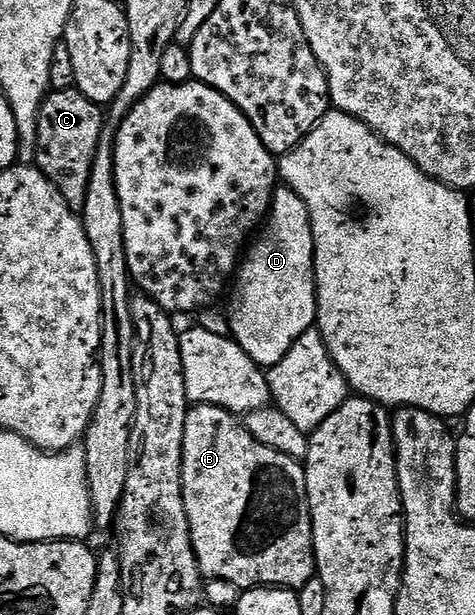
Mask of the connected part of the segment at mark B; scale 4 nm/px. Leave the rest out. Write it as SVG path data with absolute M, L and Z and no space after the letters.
M207 404L193 405L187 411L184 422L184 442L182 443L182 493L184 494L184 510L188 514L188 526L192 534L192 546L202 575L207 581L223 580L224 583L238 588L237 590L248 588L297 590L305 586L309 580L315 579L314 535L312 534L312 518L310 517L310 503L306 489L306 469L291 456L285 456L256 442L256 438L252 438L252 434L246 429L245 423L233 412L224 410L220 406L208 406Z

